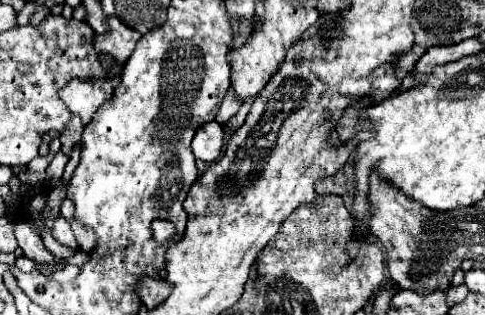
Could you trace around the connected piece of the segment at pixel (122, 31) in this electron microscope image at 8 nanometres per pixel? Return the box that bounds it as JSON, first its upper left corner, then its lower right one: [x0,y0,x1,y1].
[93,16,143,72]

